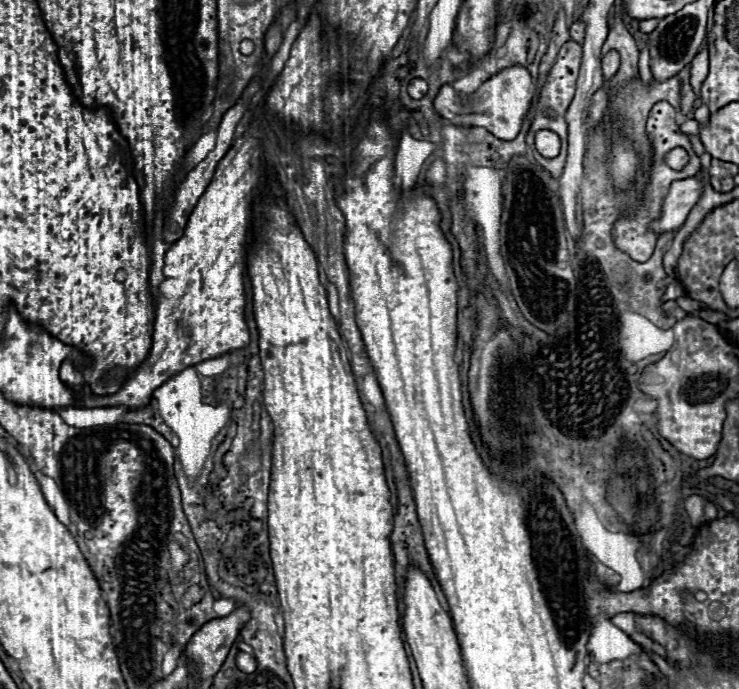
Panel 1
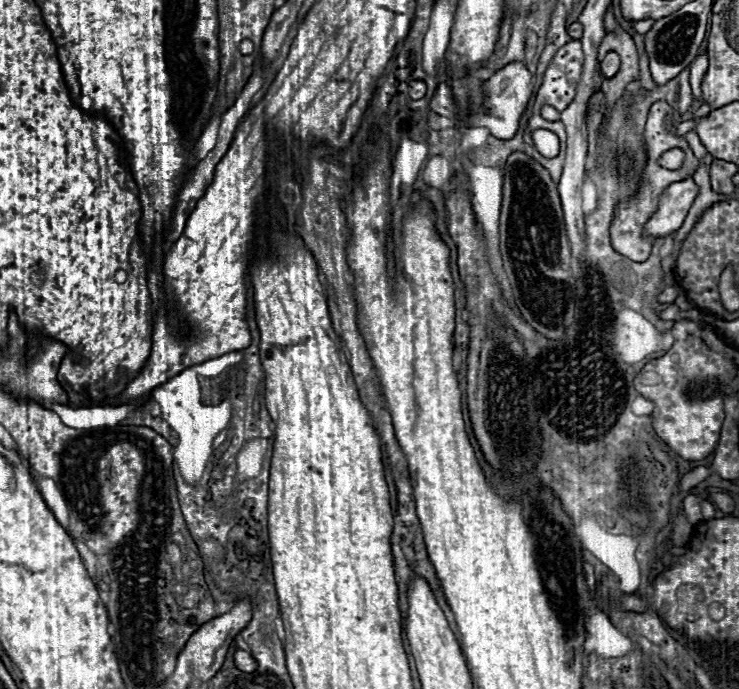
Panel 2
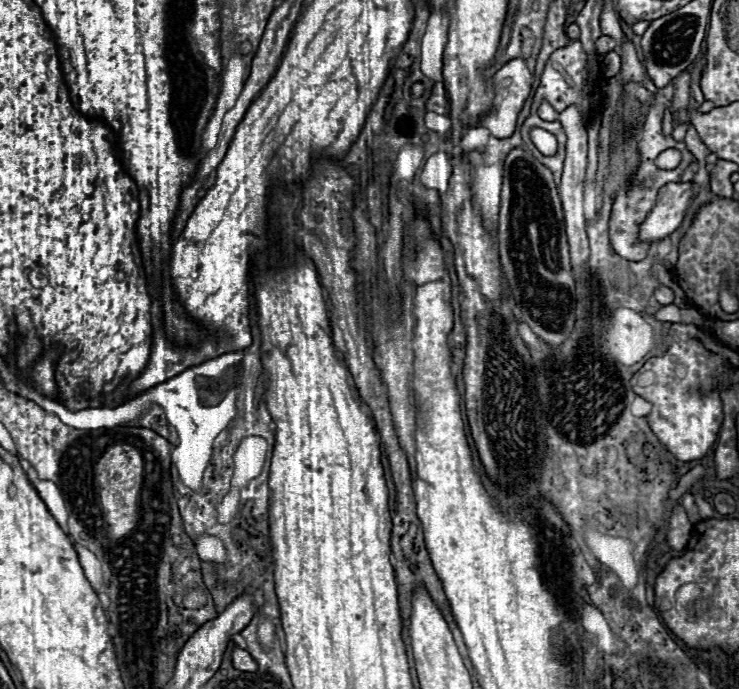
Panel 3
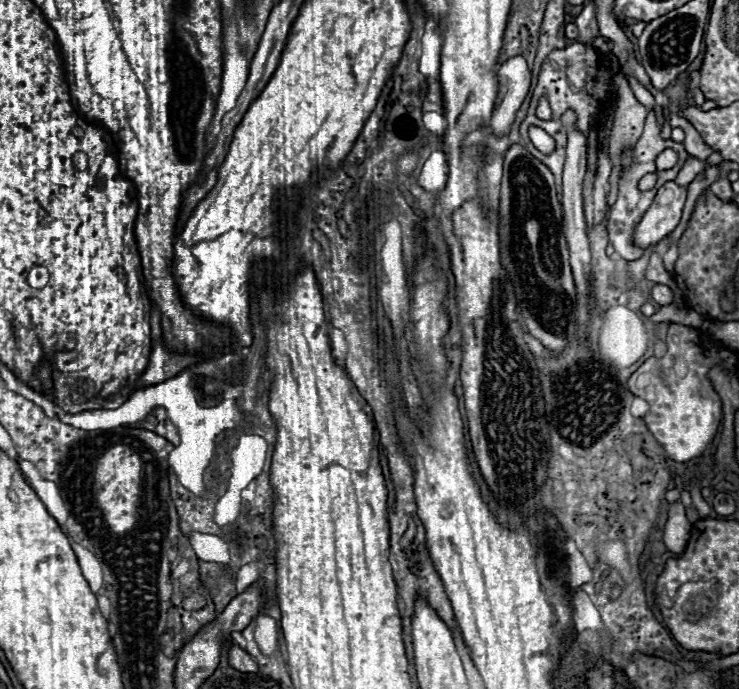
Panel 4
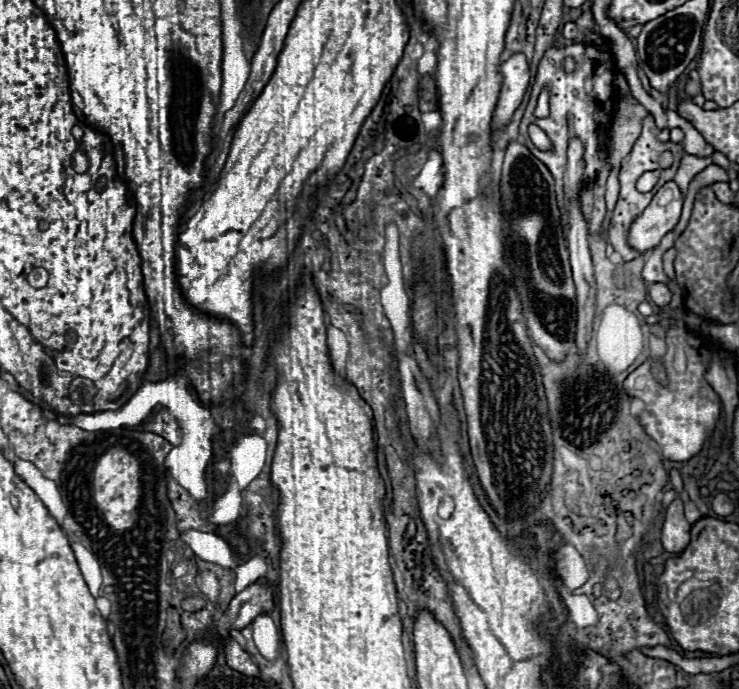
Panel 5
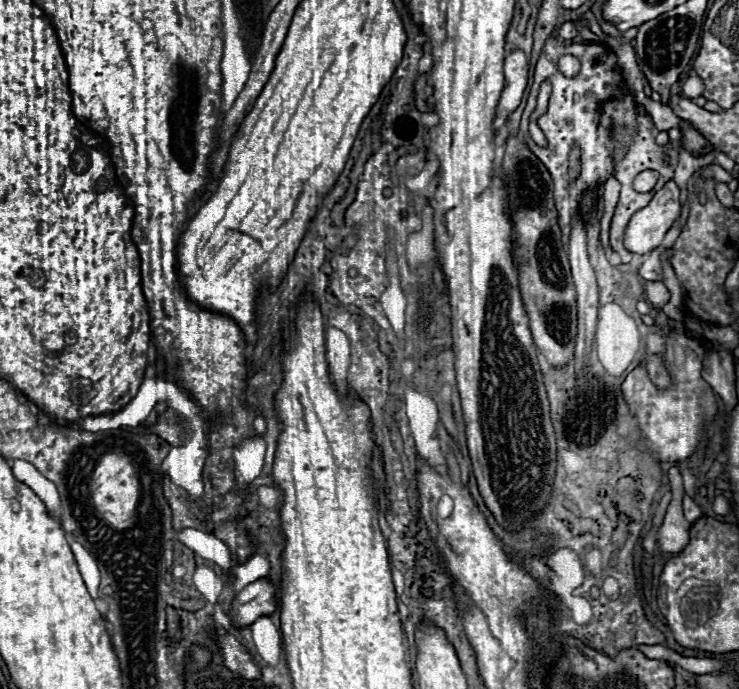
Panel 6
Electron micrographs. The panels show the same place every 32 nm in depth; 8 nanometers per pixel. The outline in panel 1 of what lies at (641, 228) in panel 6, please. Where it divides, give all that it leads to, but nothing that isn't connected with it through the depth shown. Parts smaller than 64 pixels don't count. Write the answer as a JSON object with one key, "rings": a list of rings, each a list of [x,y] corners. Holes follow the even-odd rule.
{"rings":[[[696,176],[676,180],[670,186],[668,196],[664,198],[662,216],[656,222],[652,222],[652,230],[662,234],[662,232],[668,232],[668,230],[680,228],[686,222],[690,210],[700,200],[702,192],[704,192],[704,182],[698,180]]]}

